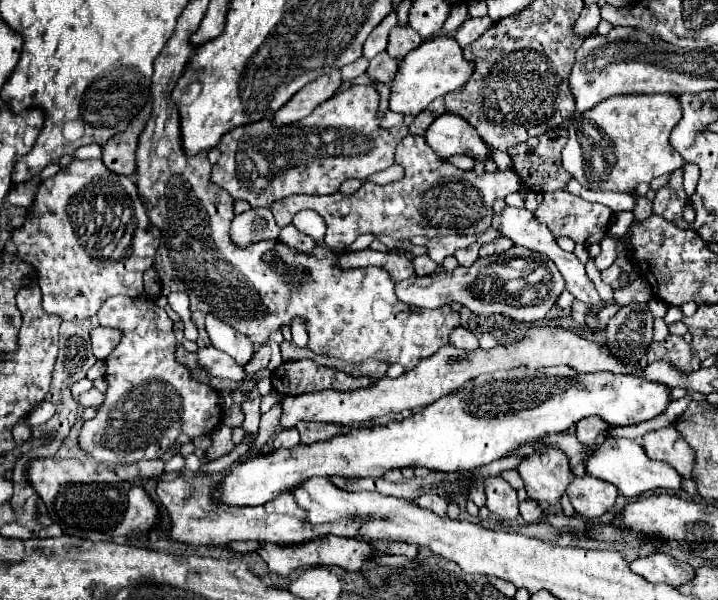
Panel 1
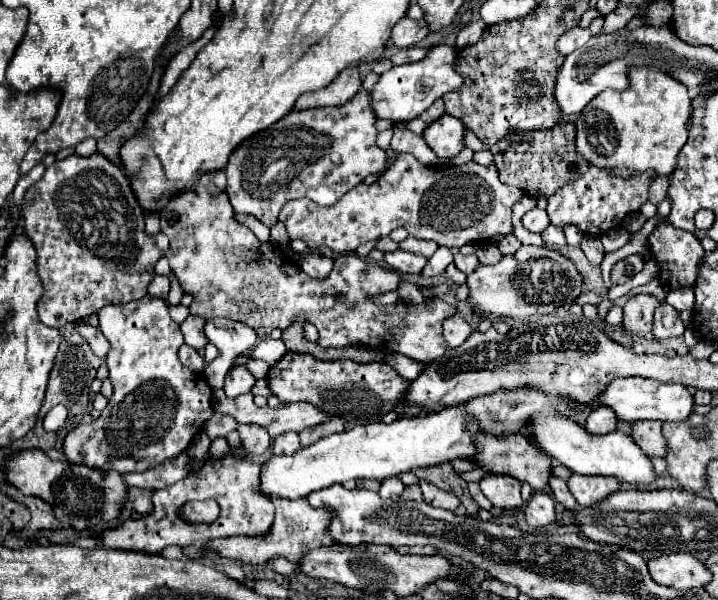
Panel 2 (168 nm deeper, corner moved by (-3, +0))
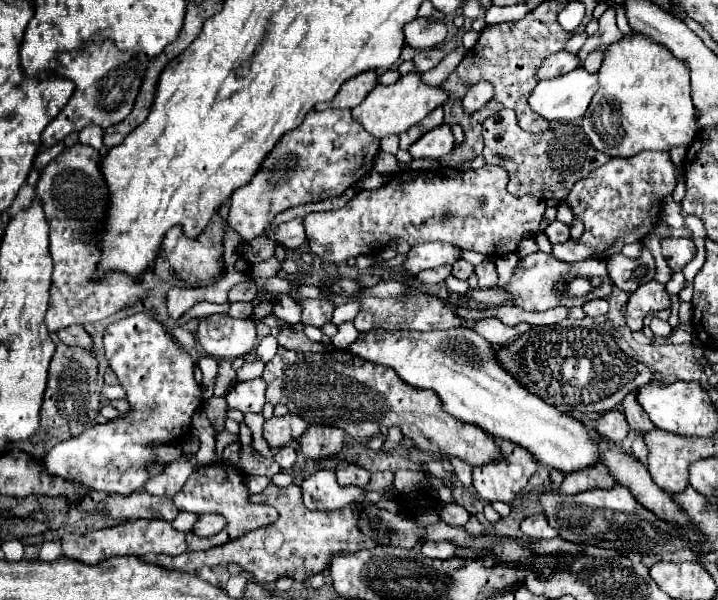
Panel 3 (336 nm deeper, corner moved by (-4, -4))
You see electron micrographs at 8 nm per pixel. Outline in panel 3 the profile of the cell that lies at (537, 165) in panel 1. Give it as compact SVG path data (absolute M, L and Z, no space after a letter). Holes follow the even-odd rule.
M501 110L493 116L489 116L483 122L483 138L485 138L485 150L483 158L487 164L497 164L505 168L511 176L507 190L513 196L533 194L539 198L555 198L565 200L571 186L585 178L595 168L609 162L607 154L599 154L589 142L589 138L583 134L583 128L579 124L565 124L565 122L551 122L549 130L541 134L529 134L519 128L517 118L511 110Z

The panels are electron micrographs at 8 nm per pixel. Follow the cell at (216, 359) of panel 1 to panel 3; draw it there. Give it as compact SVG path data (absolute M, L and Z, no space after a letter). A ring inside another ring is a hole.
M255 378L249 382L237 382L227 392L225 398L227 398L229 408L241 410L243 414L261 412L265 404L265 382L261 378Z

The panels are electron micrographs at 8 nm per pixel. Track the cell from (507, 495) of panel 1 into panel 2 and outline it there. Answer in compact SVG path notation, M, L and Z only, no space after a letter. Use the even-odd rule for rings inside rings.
M490 474L488 478L480 480L480 488L484 496L492 502L494 508L502 508L502 510L516 510L522 506L520 486L522 482L510 476Z

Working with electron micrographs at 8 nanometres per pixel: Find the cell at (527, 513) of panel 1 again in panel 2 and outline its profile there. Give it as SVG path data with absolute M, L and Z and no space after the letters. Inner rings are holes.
M536 492L532 496L532 500L528 502L528 506L524 510L524 516L526 516L526 522L532 528L544 528L544 526L552 524L554 518L556 518L554 500L544 492Z

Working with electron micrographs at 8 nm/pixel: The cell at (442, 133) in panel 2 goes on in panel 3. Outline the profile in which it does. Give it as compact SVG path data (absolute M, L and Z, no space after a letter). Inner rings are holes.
M441 124L433 128L431 132L425 132L415 144L411 144L409 154L413 158L441 158L443 154L449 154L455 146L453 132L449 124Z

